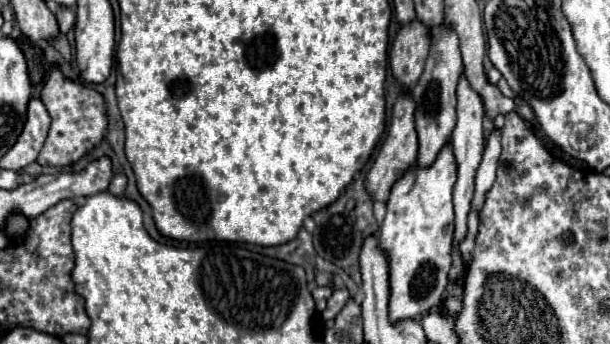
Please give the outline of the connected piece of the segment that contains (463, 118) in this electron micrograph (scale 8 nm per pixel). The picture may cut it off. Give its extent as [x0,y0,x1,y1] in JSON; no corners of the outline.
[444,73,484,313]

